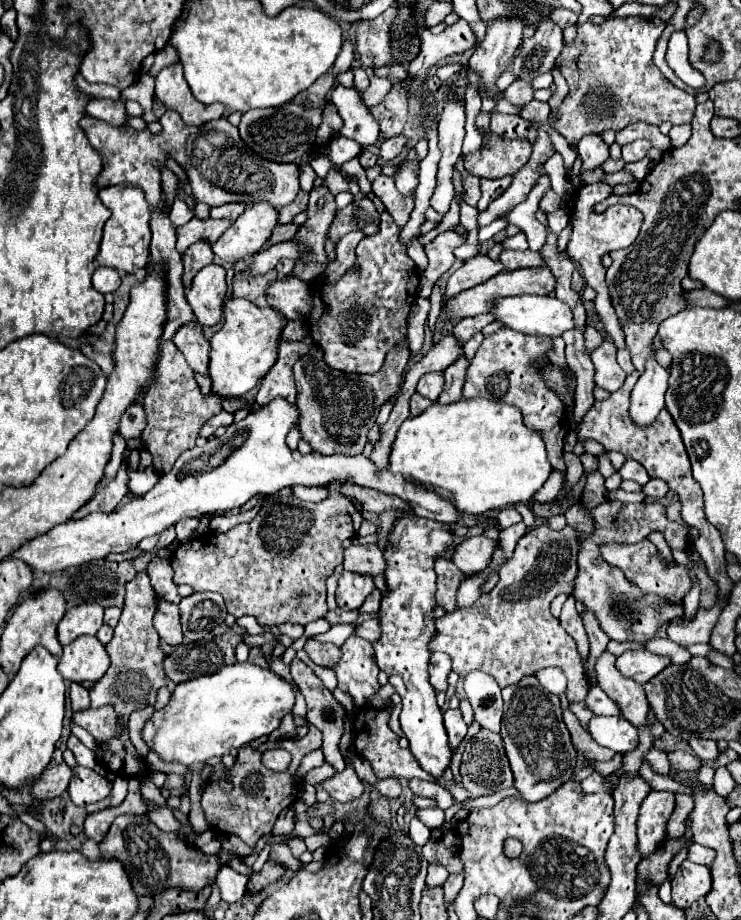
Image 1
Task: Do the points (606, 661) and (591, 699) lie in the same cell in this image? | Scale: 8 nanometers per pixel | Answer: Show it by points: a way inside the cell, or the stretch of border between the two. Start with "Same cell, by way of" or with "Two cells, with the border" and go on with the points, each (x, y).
Two cells, with the border (597, 685), (618, 704), (621, 715)

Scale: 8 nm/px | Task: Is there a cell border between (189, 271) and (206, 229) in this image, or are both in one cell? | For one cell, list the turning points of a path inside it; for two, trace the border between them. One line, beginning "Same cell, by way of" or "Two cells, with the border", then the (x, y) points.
Two cells, with the border (181, 255), (183, 255), (183, 253), (186, 252), (186, 250), (196, 242), (206, 241), (209, 242), (211, 245)

